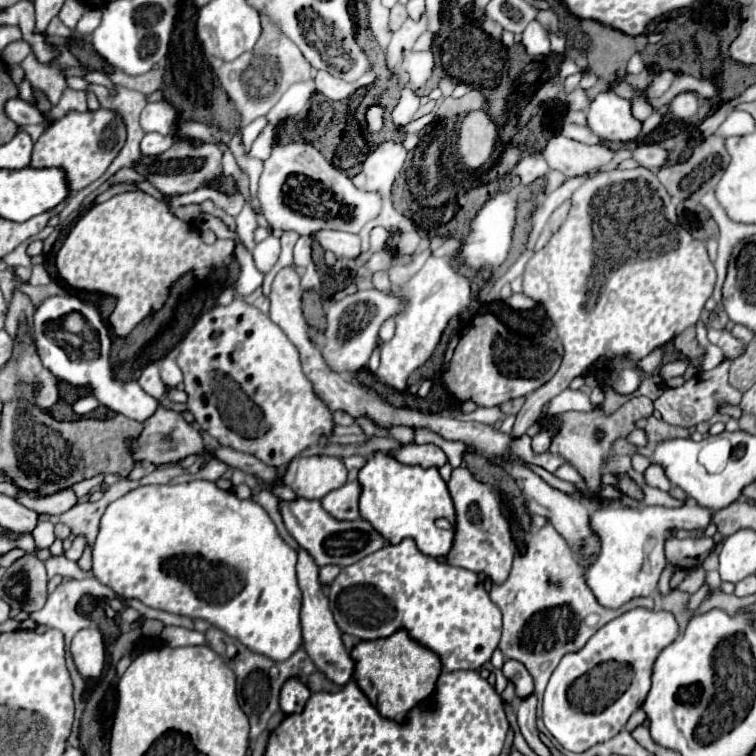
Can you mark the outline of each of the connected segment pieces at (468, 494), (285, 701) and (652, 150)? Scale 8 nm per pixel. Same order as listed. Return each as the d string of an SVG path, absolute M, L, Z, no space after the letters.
M467 467L453 469L451 481L447 483L453 505L455 505L455 537L451 551L445 561L455 567L463 567L475 573L483 573L493 583L503 583L509 577L511 563L515 557L515 543L511 539L509 523L501 513L501 505L493 489L473 479Z
M291 677L287 679L287 683L283 683L281 687L281 695L279 695L279 703L281 703L281 709L283 713L291 715L291 713L299 713L303 711L307 699L309 699L309 689L307 685L297 679L297 677Z
M639 145L633 149L633 159L643 167L653 169L653 167L665 165L669 159L669 153L659 145Z

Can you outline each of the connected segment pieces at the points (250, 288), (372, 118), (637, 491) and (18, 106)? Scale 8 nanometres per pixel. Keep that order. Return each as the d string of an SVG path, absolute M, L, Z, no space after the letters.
M235 245L235 257L237 257L239 265L241 265L241 273L239 273L237 281L235 281L235 291L245 297L245 295L251 295L255 289L261 287L261 283L265 279L265 273L261 273L255 267L251 253L243 245Z
M379 105L369 107L369 111L367 111L367 123L369 123L369 127L373 131L381 129L381 125L383 125L383 109Z
M615 473L617 475L617 483L613 485L615 489L619 489L621 495L625 497L631 497L635 501L643 501L643 491L641 487L627 475L627 473Z
M17 97L17 99L9 99L9 101L5 103L5 115L7 115L13 123L17 123L19 127L43 121L43 113L41 113L37 107L33 107L31 103L27 103L27 101L19 99L19 97Z

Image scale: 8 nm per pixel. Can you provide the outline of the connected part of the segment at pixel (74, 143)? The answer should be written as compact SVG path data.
M111 109L97 111L69 111L61 119L55 119L33 145L31 167L63 167L67 171L67 179L71 179L71 193L87 187L95 179L99 179L117 153L123 149L127 137L127 129L123 117Z

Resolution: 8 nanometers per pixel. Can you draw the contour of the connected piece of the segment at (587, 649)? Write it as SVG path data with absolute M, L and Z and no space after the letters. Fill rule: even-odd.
M635 607L605 623L579 651L563 655L553 671L543 695L543 723L547 731L563 749L573 753L583 753L615 737L631 713L643 705L651 689L651 665L677 635L679 625L667 611Z

